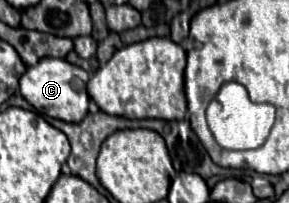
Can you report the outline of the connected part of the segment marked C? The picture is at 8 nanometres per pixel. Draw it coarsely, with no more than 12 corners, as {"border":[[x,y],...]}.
{"border":[[61,58],[29,66],[19,92],[37,112],[77,124],[89,74]]}

